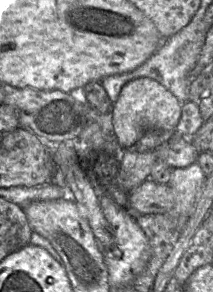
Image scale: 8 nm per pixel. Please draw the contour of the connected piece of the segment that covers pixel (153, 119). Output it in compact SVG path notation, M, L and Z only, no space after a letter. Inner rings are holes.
M138 78L125 84L111 108L112 124L117 146L134 148L140 137L148 130L175 131L180 120L182 104L164 86L150 78Z

